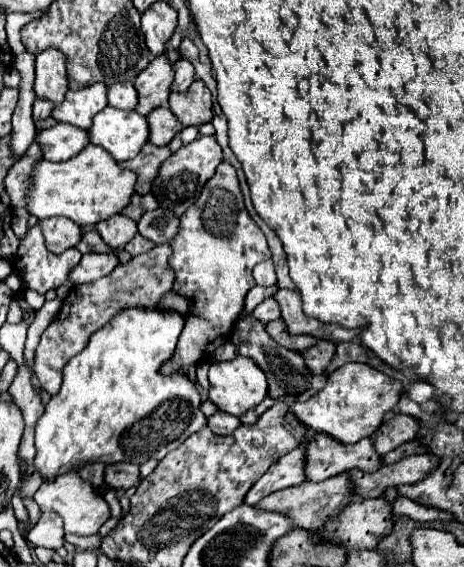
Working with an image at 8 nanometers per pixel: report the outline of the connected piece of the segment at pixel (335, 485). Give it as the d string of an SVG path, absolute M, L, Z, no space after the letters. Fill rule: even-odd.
M339 474L323 482L301 482L299 486L277 490L275 494L269 494L261 502L257 502L257 508L287 516L295 528L317 530L317 526L323 526L327 518L333 518L343 506L347 506L351 502L351 496L353 494L351 494L351 484L347 482L347 474Z

